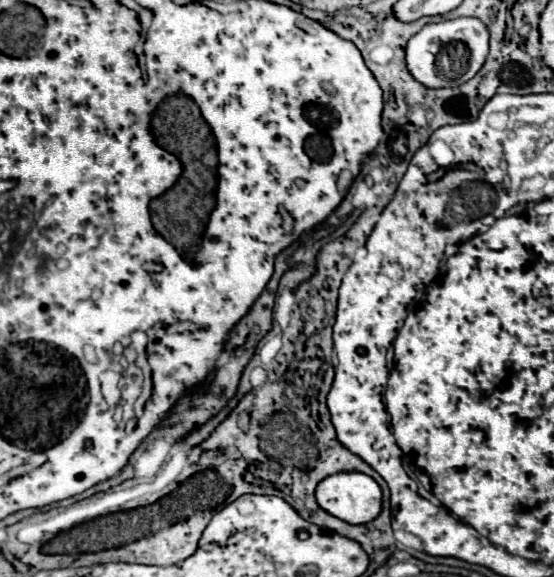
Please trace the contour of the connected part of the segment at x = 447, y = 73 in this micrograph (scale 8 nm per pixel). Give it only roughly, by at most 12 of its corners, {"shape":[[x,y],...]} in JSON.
{"shape":[[478,18],[426,24],[406,46],[428,88],[468,82],[488,56]]}

